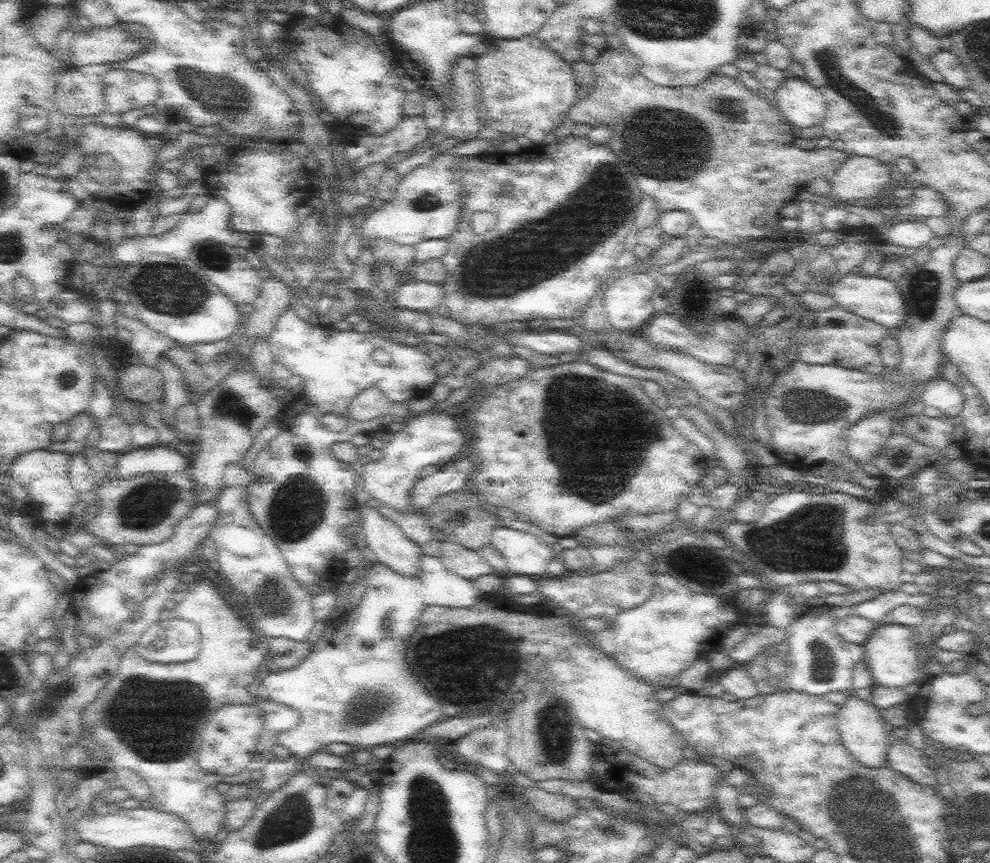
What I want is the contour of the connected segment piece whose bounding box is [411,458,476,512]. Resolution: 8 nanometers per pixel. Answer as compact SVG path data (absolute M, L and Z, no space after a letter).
M462 458L460 462L448 462L435 473L423 474L411 492L411 505L417 512L424 512L443 494L462 488L474 470L474 462L470 458Z

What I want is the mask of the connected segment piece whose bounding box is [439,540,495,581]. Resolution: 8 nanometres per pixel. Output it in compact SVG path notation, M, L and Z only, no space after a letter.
M442 541L439 558L444 567L459 576L475 581L483 575L495 573L492 566L476 550L470 550L461 543Z

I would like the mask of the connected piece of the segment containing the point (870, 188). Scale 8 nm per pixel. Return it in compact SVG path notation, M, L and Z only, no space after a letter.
M856 155L848 157L829 184L831 193L837 196L839 203L845 205L856 200L881 197L895 178L891 168L878 157Z

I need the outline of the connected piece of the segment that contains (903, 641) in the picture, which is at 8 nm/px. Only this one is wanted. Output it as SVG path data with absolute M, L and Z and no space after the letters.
M896 623L879 625L865 642L868 667L872 672L875 686L904 689L914 683L920 674L920 662L916 655L921 647L913 628Z

